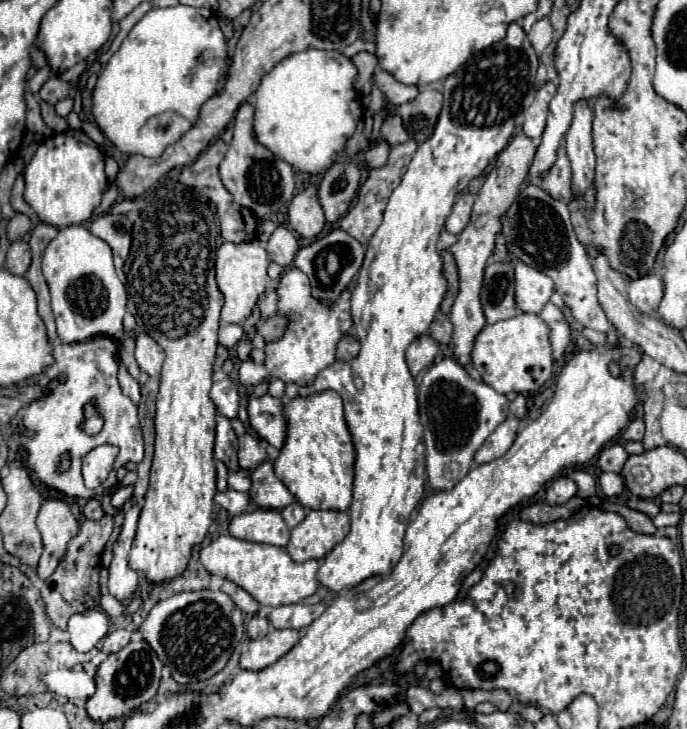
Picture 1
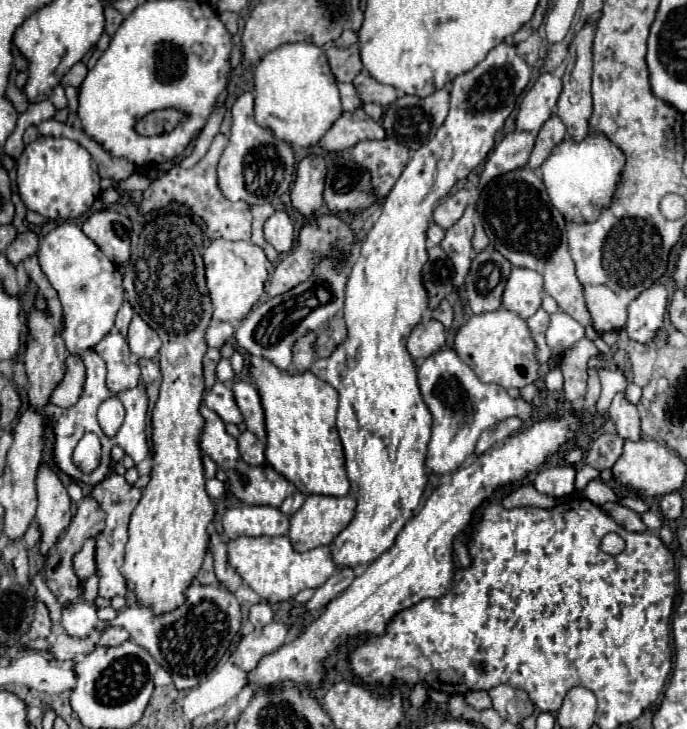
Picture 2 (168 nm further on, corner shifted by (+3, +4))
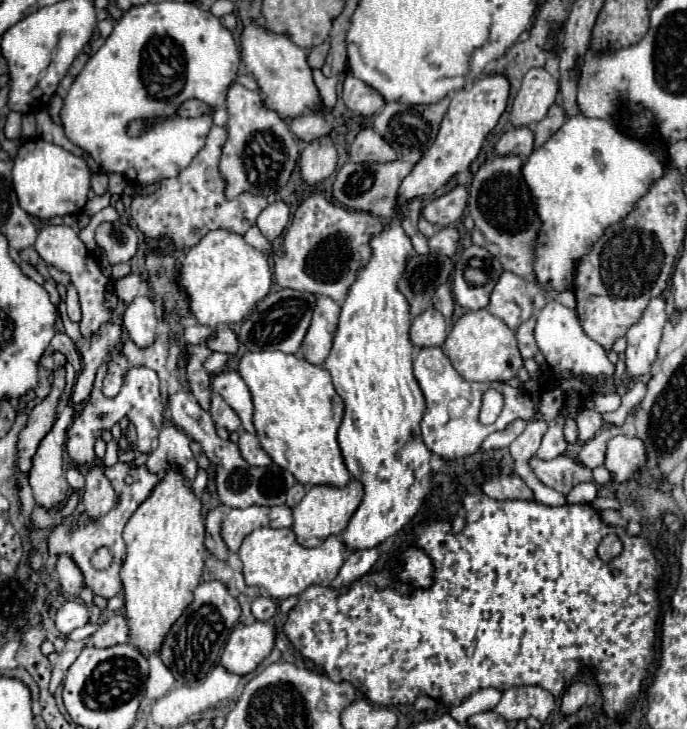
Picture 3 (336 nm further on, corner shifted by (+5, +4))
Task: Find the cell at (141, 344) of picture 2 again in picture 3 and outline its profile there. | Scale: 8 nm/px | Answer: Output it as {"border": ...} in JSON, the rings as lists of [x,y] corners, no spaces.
{"border":[[[136,297],[124,311],[124,329],[138,347],[150,347],[154,343],[156,323],[154,303],[148,297]]]}

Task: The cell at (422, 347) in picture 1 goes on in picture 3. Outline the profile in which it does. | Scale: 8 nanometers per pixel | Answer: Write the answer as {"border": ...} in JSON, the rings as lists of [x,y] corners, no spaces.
{"border":[[[434,307],[426,309],[426,313],[418,315],[410,327],[410,341],[416,347],[440,347],[446,341],[446,323],[442,313]]]}

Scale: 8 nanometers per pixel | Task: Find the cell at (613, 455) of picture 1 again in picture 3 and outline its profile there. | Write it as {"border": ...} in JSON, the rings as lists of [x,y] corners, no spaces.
{"border":[[[606,427],[602,429],[600,433],[596,433],[588,443],[584,443],[578,459],[582,465],[594,469],[594,467],[600,467],[604,465],[604,459],[606,459],[606,445],[612,437],[616,437],[620,431],[618,427]]]}

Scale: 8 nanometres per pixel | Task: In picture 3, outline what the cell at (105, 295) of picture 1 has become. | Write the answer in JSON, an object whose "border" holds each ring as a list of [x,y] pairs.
{"border":[[[46,225],[36,243],[34,249],[38,251],[38,255],[52,267],[56,267],[58,271],[70,275],[70,283],[76,287],[78,291],[78,301],[80,301],[80,309],[82,309],[82,319],[80,319],[80,333],[84,339],[88,339],[90,335],[94,335],[100,325],[110,321],[110,309],[106,307],[106,291],[110,289],[110,279],[100,271],[100,265],[94,257],[90,257],[86,245],[80,241],[78,233],[72,227],[66,225]]]}

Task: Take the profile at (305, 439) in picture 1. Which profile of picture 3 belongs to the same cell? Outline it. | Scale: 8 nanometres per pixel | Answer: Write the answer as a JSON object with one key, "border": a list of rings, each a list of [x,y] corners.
{"border":[[[282,351],[244,353],[238,373],[252,393],[256,435],[272,461],[290,471],[306,487],[346,487],[350,473],[336,441],[344,405],[332,387],[330,373]]]}

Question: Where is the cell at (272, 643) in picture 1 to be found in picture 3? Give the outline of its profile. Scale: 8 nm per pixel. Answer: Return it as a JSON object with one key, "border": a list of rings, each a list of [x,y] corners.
{"border":[[[264,621],[236,627],[224,647],[220,663],[230,673],[252,673],[274,649],[274,637],[276,629]]]}

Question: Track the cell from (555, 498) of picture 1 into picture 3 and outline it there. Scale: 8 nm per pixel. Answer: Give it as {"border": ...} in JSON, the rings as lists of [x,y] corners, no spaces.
{"border":[[[560,455],[552,461],[542,461],[534,457],[530,459],[530,467],[546,487],[552,487],[564,495],[568,495],[574,485],[582,481],[592,481],[592,471],[566,455]]]}

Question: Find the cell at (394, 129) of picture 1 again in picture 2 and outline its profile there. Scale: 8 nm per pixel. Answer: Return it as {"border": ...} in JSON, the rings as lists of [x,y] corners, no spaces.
{"border":[[[362,107],[356,111],[344,111],[336,123],[326,131],[326,135],[318,141],[318,145],[326,151],[344,151],[354,147],[358,141],[364,139],[384,139],[384,127],[370,119]]]}

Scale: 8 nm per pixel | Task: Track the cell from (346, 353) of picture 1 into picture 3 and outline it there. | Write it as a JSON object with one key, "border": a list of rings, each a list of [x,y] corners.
{"border":[[[320,297],[314,309],[310,329],[300,347],[308,363],[322,365],[324,359],[328,357],[334,333],[338,329],[338,317],[340,317],[340,307],[330,297]]]}

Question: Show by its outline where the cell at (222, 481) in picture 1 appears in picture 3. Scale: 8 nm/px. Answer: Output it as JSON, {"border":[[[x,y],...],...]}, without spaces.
{"border":[[[164,427],[160,431],[160,445],[146,461],[150,473],[162,473],[168,465],[176,465],[188,481],[194,481],[198,473],[198,463],[190,449],[190,437],[186,437],[178,427]]]}

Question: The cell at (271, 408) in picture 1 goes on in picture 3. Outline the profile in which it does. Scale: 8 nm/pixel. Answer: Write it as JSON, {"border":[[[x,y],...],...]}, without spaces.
{"border":[[[228,369],[220,375],[214,377],[212,389],[224,397],[224,401],[238,413],[242,427],[248,433],[256,433],[252,425],[252,415],[254,415],[254,405],[252,405],[252,395],[244,383],[244,379],[234,371]]]}

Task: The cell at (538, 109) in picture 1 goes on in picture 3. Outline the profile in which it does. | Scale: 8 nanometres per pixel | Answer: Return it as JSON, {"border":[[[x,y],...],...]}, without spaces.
{"border":[[[530,69],[524,75],[522,87],[514,99],[510,111],[510,123],[514,127],[526,127],[530,123],[542,121],[548,109],[554,105],[558,93],[558,79],[546,69]]]}

